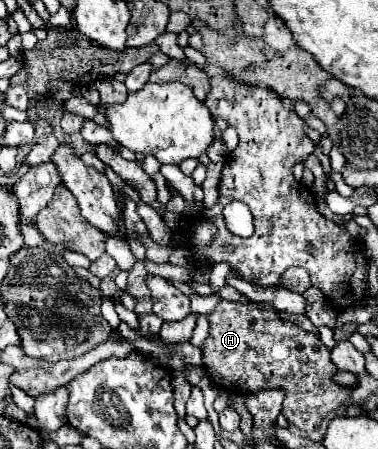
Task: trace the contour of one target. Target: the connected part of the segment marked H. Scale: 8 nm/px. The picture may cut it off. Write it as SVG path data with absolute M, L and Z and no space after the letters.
M221 299L215 311L207 315L207 319L211 323L211 329L209 329L209 337L205 339L201 351L203 351L203 363L217 387L229 387L229 391L235 391L235 393L285 387L287 397L283 405L283 415L291 425L303 431L315 431L327 413L353 403L351 387L335 383L333 377L339 369L331 361L331 351L321 343L319 335L309 333L301 329L299 325L281 319L279 311L273 305L257 303L257 301L241 303L241 301Z

